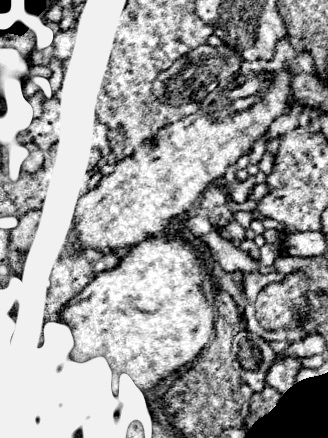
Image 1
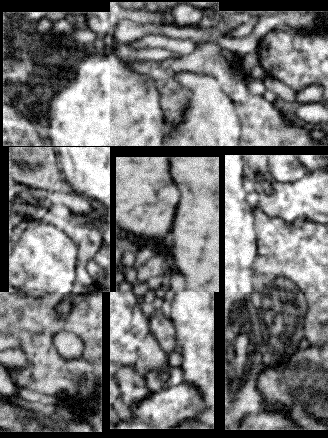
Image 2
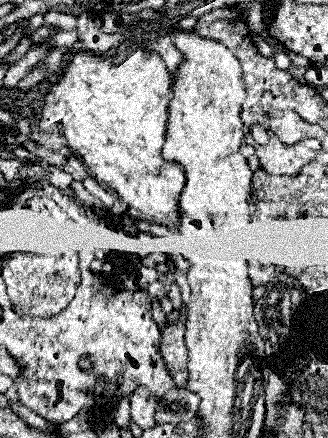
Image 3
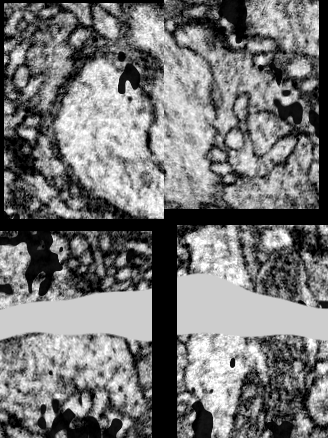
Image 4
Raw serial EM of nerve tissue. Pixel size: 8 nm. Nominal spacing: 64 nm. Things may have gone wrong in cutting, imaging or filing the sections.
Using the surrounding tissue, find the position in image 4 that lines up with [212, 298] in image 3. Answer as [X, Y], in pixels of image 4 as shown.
[213, 264]

